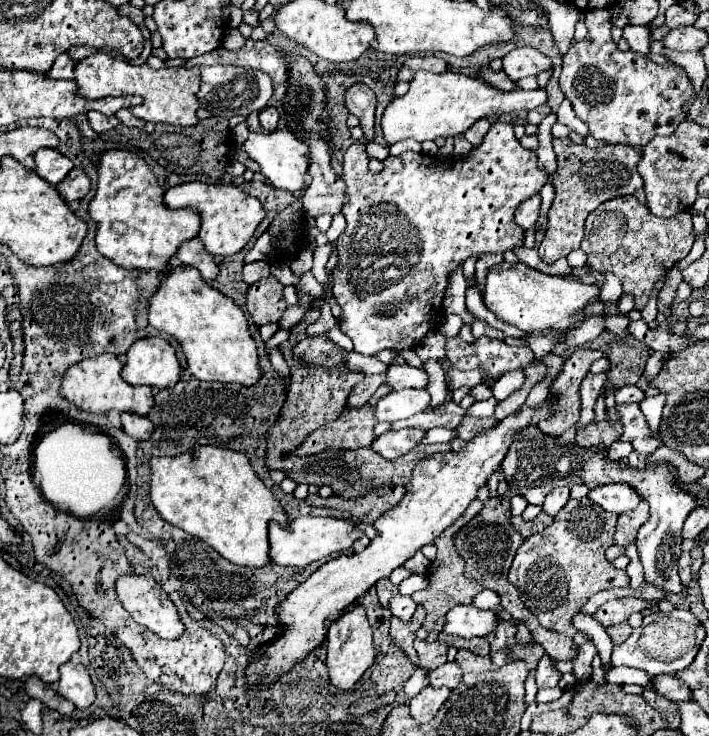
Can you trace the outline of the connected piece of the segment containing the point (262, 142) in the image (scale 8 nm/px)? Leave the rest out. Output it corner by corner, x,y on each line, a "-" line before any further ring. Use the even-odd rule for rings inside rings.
275,130
271,134
255,134
251,132
247,142
243,144
245,152
261,166
263,176
281,190
297,192
305,188
305,174
309,170
309,146
301,140
297,140
289,130

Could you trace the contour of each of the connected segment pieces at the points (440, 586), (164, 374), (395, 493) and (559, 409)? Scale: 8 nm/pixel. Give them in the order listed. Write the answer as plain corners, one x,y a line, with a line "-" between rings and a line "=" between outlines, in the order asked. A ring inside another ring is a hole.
473,500
473,502
469,504
469,508
465,510
465,514
463,514
457,522
453,522
453,524
451,524
439,538
435,538
435,542
433,542
433,544
437,546
437,558
435,558
435,560
429,564
429,568
427,568
429,588
423,590
423,592
413,594
413,600
415,600
417,604
421,604
421,606
427,610
427,616
425,616
425,622
423,622
423,626
425,626
427,630
433,630
437,618
445,616
453,606
471,604
473,598
483,590
483,586
481,586
479,582
465,578
465,562
463,562
463,558
459,558
459,554
453,550
453,548
455,548
455,546
453,546
453,536
455,536
455,532
459,532
459,528
463,528
463,526
481,510
481,506
483,506
481,500
=
141,338
127,352
123,380
131,386
173,388
179,382
181,366
175,348
163,338
=
387,484
387,486
377,486
369,490
365,496
353,498
353,500
345,500
339,496
321,498
319,494
309,494
305,502
311,506
343,510
343,512
349,512
353,518
361,518
361,522
365,524
373,524
383,514
383,510
387,510
387,500
401,500
405,492
407,492
405,486
=
577,348
563,364
559,376
553,380
549,388
549,398
557,398
557,406
553,408
555,414
547,420
541,420
537,426
545,434
561,436
565,430
575,426
579,420
579,384
589,372
591,364
605,354
601,350
589,350
589,348

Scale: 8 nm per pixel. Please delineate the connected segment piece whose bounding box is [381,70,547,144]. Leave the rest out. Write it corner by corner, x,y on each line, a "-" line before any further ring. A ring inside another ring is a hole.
417,72
411,88
405,96
397,96
383,112
381,118
381,128
383,128
383,138
387,144
395,144
405,138
413,138
417,142
425,140
435,140
439,136
449,138
449,136
459,136
467,128
471,128
477,120
481,118
491,118
497,114
509,114
509,112
519,112
519,110
533,110
541,104
547,102
545,90
511,90
503,92
487,82
461,74
461,72
443,72
443,74
433,74
433,72

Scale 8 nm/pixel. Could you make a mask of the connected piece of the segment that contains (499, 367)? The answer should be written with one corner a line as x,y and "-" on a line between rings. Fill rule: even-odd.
459,338
447,340
447,356
457,370
485,368
485,376
525,368
535,356
529,346
515,348
495,338
479,338
475,344
463,344

